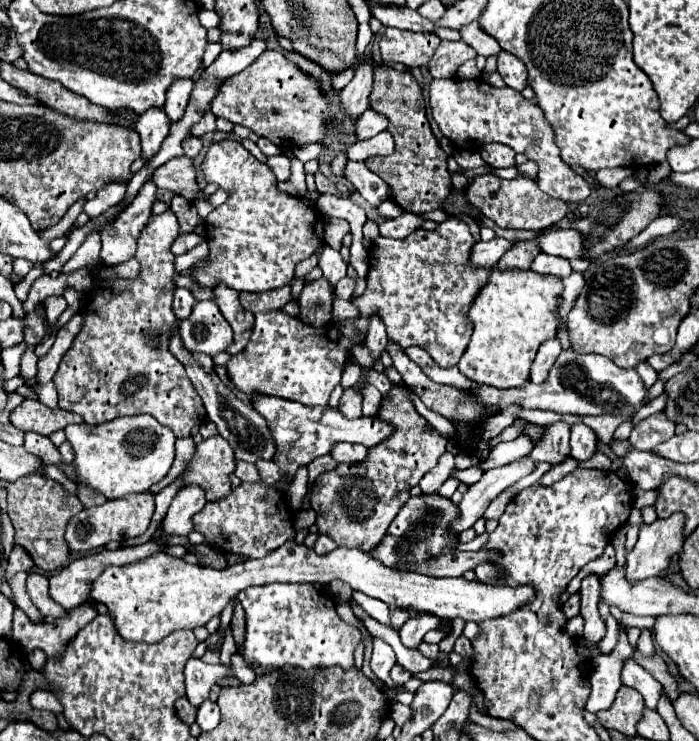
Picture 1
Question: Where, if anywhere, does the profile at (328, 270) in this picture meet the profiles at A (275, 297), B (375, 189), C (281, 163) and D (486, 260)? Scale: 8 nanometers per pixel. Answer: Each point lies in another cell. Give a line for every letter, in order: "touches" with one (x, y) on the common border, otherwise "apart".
A: apart
B: apart
C: apart
D: apart

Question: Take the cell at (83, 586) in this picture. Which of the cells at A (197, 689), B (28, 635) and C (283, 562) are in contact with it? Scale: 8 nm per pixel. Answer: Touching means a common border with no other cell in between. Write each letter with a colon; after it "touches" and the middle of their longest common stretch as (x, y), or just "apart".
A: apart
B: touches (77, 605)
C: touches (120, 566)

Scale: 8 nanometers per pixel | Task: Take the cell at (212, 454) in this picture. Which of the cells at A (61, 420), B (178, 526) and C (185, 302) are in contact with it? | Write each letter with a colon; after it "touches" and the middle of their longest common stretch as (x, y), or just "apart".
A: apart
B: touches (200, 488)
C: apart

